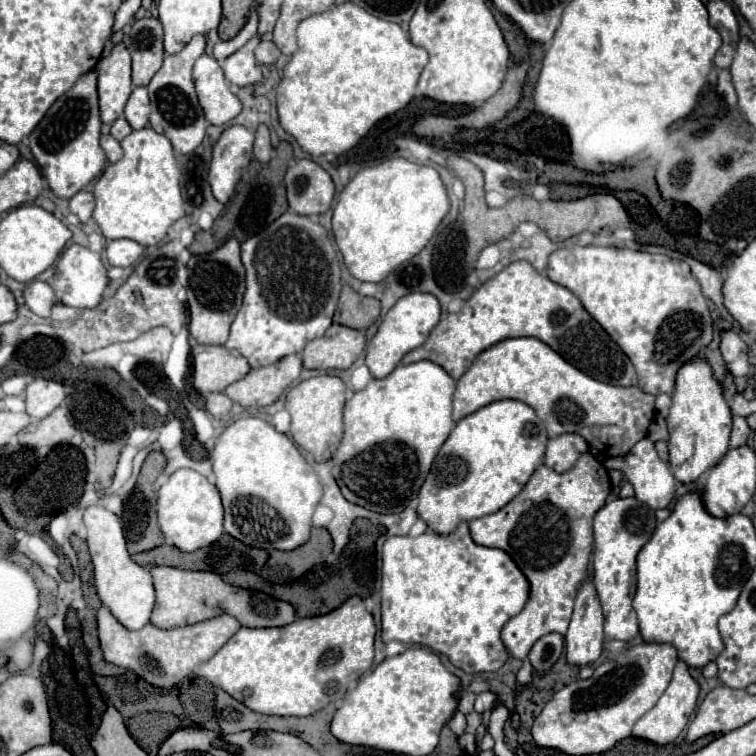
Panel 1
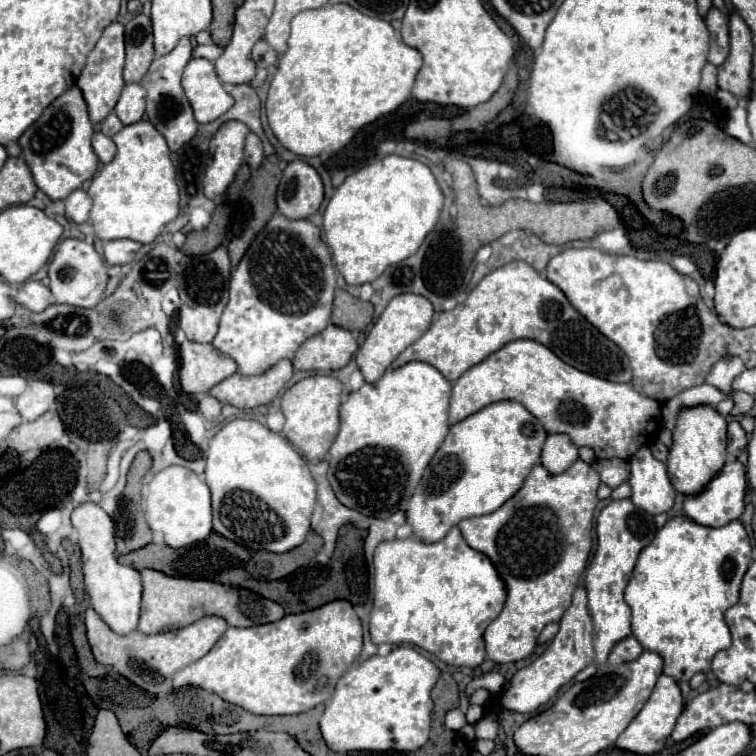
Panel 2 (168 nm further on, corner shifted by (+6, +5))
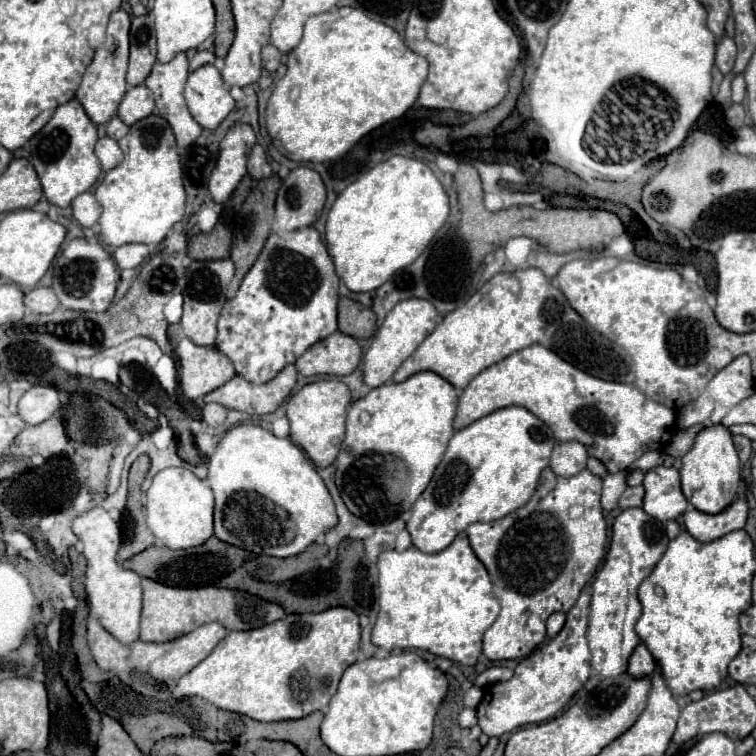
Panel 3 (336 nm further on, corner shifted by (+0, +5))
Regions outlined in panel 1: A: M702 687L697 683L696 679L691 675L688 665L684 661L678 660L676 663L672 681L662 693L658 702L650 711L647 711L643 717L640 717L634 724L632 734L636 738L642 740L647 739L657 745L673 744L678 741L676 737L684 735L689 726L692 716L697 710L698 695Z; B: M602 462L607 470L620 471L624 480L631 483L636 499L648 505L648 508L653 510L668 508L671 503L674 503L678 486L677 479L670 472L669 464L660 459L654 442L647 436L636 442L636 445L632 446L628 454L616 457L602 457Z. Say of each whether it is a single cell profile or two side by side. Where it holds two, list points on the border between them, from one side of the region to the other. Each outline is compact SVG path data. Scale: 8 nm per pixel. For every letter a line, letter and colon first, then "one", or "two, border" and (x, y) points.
A: one
B: one

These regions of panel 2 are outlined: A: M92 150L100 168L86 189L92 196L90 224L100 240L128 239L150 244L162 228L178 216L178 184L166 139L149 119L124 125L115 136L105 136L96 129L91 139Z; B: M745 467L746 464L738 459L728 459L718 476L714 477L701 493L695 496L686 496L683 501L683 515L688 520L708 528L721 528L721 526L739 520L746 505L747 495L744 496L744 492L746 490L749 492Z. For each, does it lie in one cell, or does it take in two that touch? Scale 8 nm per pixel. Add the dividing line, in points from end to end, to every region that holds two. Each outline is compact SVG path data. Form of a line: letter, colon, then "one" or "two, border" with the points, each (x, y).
A: two, border (112, 137), (111, 140), (115, 145), (116, 151), (109, 162), (100, 165)
B: one

